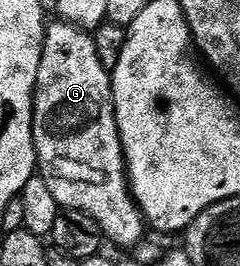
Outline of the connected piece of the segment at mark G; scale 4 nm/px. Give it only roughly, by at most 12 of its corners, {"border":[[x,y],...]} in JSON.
{"border":[[45,29],[37,172],[58,209],[133,248],[113,78],[92,35]]}

